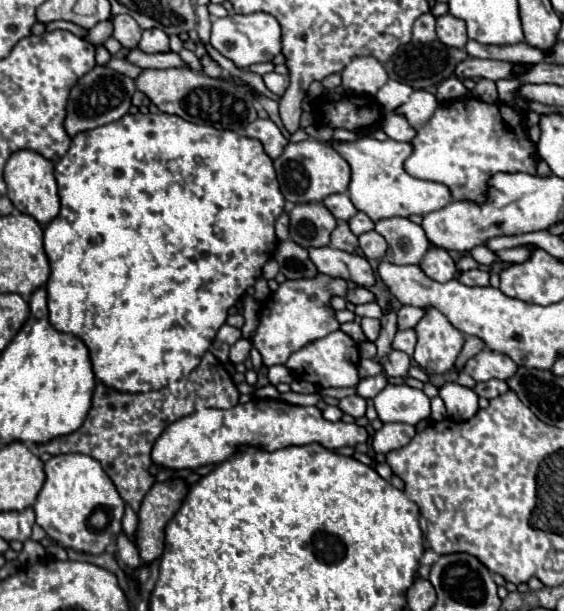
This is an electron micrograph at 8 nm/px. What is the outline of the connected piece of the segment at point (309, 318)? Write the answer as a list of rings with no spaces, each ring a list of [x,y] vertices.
[[[326,274],[314,276],[314,280],[286,280],[278,286],[276,292],[262,304],[258,326],[252,334],[254,348],[262,354],[264,366],[286,364],[288,356],[308,342],[328,336],[338,330],[340,324],[336,320],[336,310],[330,306],[334,296],[346,296],[348,282],[342,278],[332,278]]]

